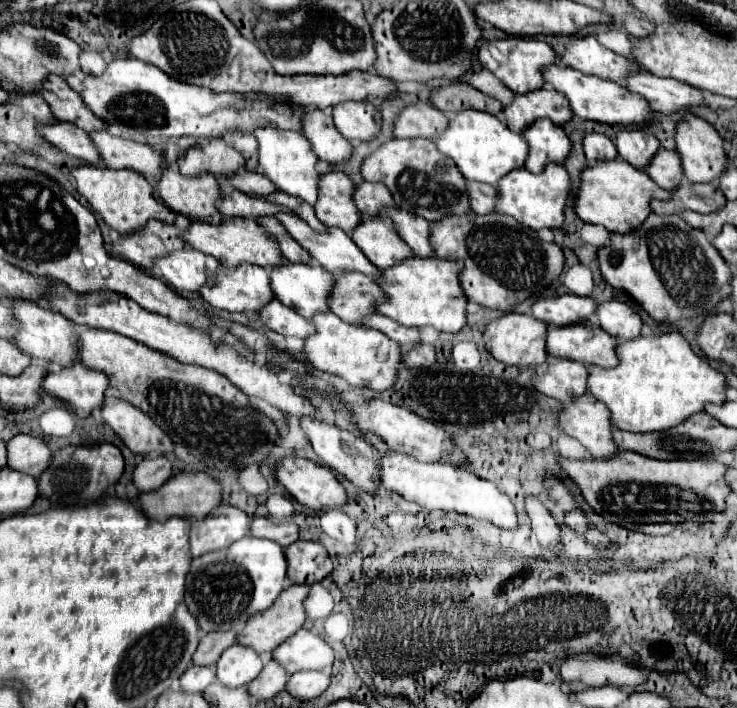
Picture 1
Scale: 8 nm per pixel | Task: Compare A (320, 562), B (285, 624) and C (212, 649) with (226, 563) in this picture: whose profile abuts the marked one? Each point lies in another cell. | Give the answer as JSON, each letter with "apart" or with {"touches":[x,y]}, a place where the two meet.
{"A":{"touches":[287,567]},"B":{"touches":[264,610]},"C":{"touches":[219,629]}}

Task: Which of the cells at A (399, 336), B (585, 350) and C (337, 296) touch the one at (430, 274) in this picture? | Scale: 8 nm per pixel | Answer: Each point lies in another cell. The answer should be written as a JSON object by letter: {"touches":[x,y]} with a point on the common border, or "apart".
{"A":{"touches":[396,320]},"B":"apart","C":{"touches":[379,288]}}

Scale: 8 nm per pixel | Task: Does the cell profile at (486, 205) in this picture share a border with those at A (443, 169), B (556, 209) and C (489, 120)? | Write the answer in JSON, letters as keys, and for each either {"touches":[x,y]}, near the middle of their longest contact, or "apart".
{"A":{"touches":[467,196]},"B":{"touches":[495,198]},"C":{"touches":[482,181]}}

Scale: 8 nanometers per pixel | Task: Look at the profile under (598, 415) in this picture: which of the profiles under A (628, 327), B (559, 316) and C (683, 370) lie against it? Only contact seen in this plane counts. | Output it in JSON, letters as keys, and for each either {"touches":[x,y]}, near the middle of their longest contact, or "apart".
{"A":"apart","B":"apart","C":{"touches":[604,405]}}

